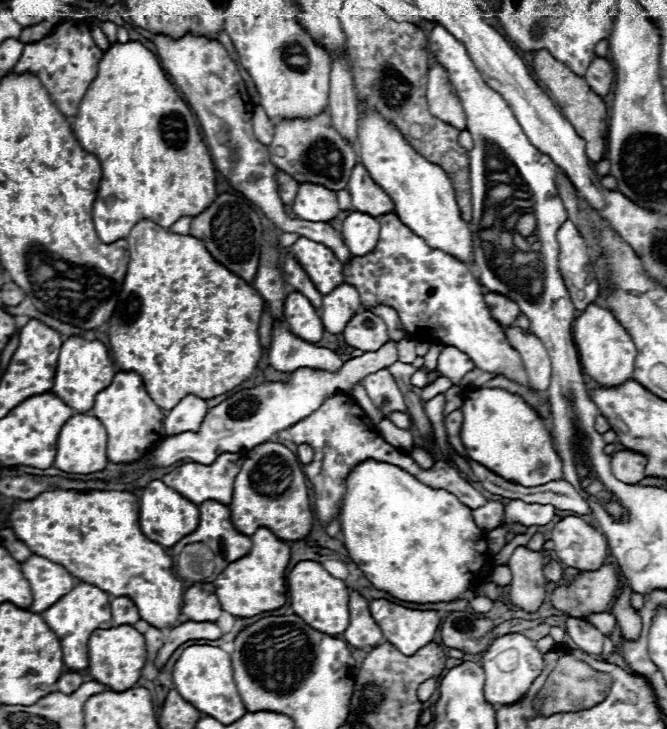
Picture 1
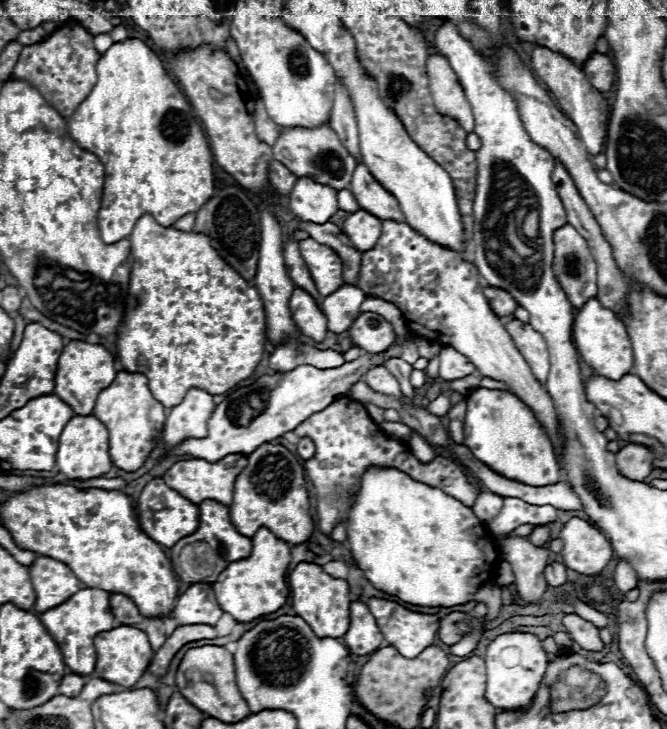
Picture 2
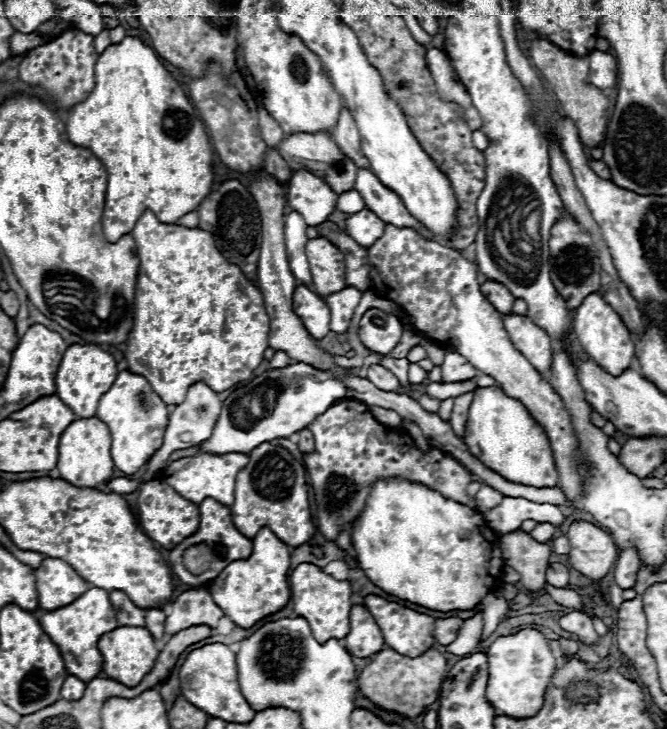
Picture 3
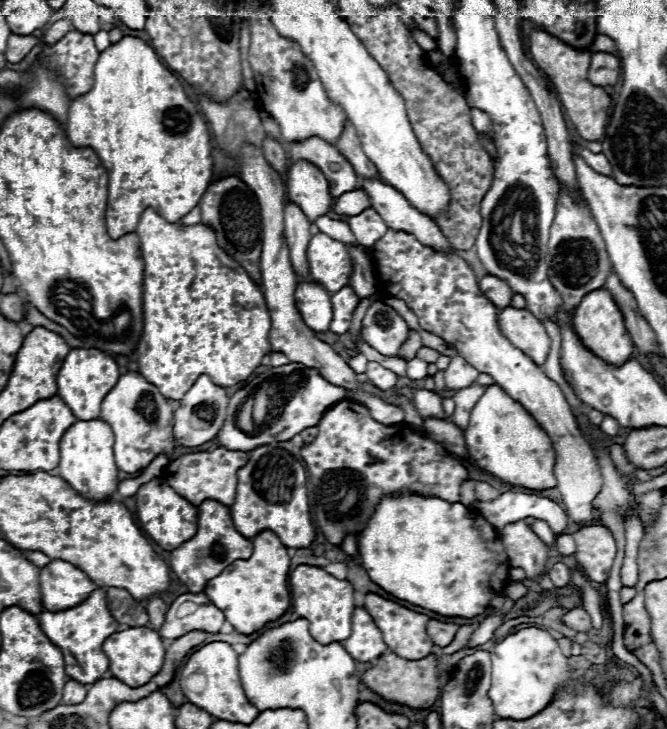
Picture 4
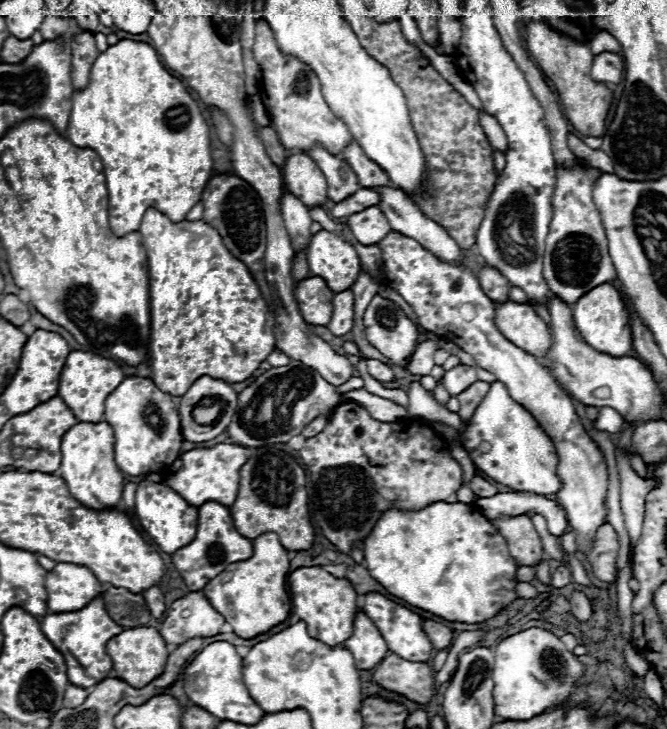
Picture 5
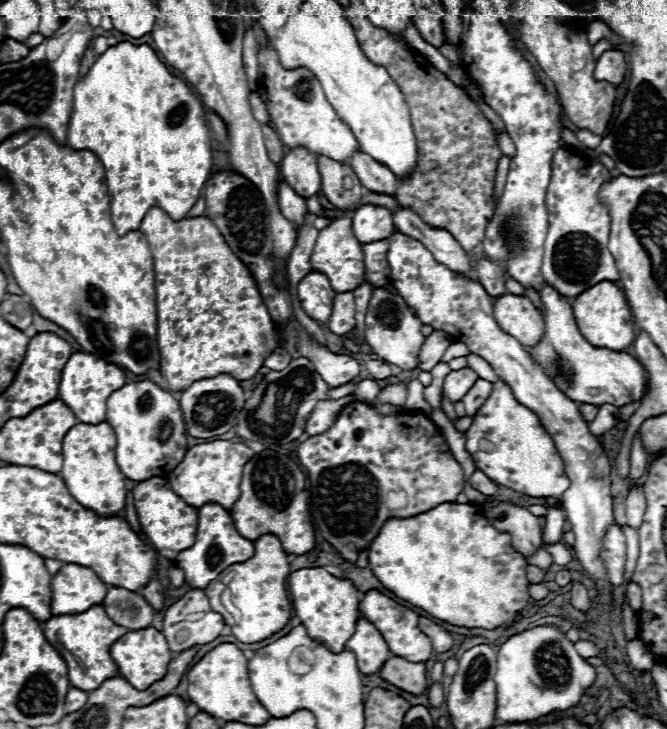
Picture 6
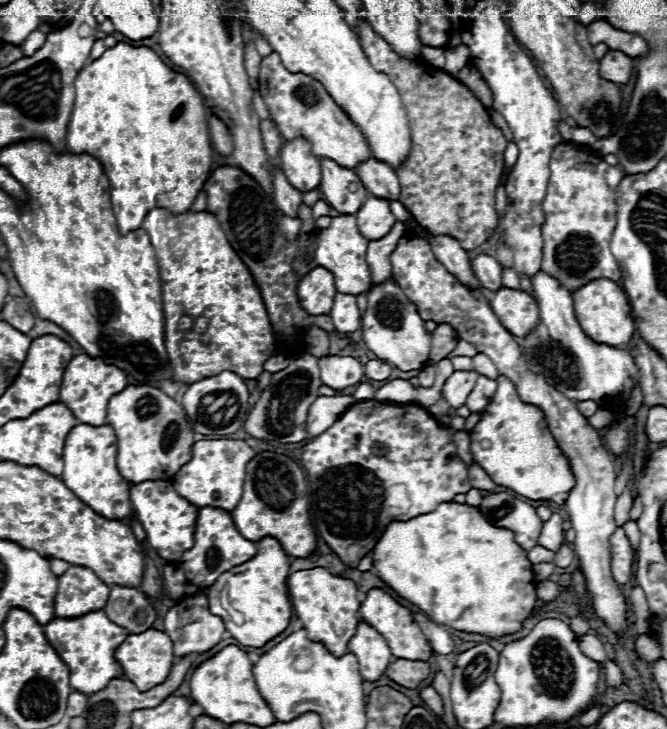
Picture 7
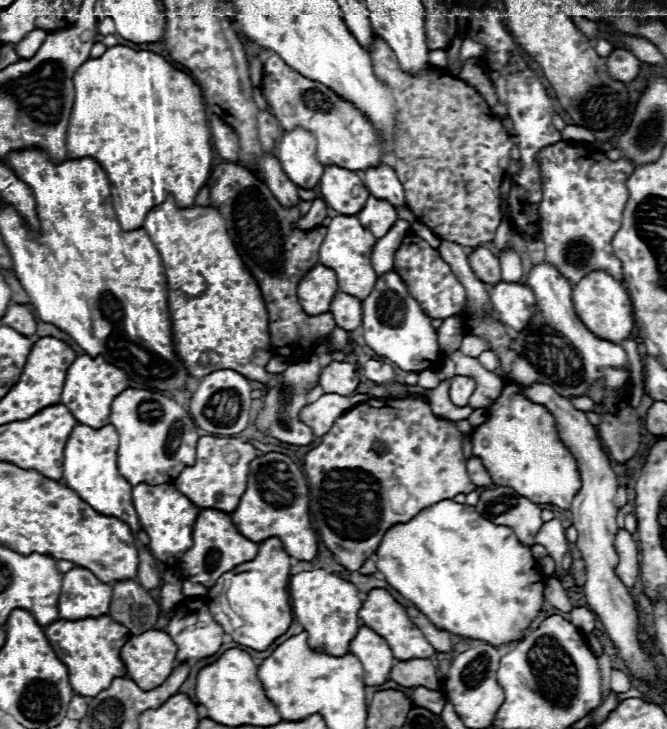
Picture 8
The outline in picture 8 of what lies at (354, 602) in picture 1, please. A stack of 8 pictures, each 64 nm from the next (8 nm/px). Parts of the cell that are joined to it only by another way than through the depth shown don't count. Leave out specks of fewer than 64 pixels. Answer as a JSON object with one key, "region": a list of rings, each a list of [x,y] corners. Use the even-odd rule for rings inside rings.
{"region":[[[362,626],[354,640],[350,642],[350,652],[360,660],[364,668],[364,682],[368,686],[378,686],[388,680],[388,672],[394,666],[394,656],[384,638],[378,638],[374,630]]]}

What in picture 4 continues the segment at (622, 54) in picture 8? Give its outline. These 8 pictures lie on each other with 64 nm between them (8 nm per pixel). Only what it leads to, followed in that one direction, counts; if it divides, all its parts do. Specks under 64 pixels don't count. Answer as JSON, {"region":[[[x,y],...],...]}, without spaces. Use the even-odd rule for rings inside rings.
{"region":[[[592,52],[588,80],[594,86],[614,86],[620,76],[620,60],[608,52]]]}

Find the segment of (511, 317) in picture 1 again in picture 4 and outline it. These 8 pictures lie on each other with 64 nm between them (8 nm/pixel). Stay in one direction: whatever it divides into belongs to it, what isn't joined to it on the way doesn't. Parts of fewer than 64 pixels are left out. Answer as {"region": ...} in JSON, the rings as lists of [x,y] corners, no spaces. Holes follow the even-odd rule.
{"region":[[[486,274],[482,280],[480,280],[480,290],[484,292],[484,296],[500,310],[504,310],[506,306],[510,306],[510,300],[512,300],[512,290],[506,282],[502,282],[500,278],[492,276],[492,274]]]}

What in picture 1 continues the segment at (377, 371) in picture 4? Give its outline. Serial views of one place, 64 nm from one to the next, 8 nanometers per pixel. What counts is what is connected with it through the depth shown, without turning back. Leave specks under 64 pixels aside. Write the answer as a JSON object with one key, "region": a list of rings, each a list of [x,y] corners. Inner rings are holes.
{"region":[[[384,368],[368,374],[362,380],[368,398],[382,412],[382,418],[388,418],[392,412],[406,412],[404,396],[394,380],[394,376]]]}

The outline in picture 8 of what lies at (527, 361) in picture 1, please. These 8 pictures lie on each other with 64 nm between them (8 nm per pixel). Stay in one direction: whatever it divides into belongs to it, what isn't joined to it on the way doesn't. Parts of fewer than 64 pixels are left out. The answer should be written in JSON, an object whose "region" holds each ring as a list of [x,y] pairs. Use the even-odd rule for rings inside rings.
{"region":[[[498,282],[490,288],[490,304],[504,326],[522,332],[538,312],[534,294],[528,286]]]}

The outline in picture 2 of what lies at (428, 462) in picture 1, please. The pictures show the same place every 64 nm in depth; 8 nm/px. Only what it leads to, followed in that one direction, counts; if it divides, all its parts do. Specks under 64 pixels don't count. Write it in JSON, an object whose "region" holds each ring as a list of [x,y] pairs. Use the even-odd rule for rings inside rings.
{"region":[[[412,432],[412,438],[410,438],[410,450],[412,450],[412,454],[414,454],[422,464],[432,462],[434,456],[436,456],[434,450],[432,450],[432,446],[430,446],[428,442],[424,442],[424,438],[418,436],[416,432]]]}

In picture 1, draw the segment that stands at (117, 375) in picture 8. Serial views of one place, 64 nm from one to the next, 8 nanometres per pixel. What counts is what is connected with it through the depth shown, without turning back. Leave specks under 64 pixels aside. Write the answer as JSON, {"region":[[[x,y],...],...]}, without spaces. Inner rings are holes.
{"region":[[[70,336],[60,346],[52,394],[62,398],[76,412],[88,412],[94,406],[96,394],[112,382],[114,374],[116,374],[114,362],[108,354],[108,348],[100,340],[90,342],[90,340],[84,340],[82,336]]]}

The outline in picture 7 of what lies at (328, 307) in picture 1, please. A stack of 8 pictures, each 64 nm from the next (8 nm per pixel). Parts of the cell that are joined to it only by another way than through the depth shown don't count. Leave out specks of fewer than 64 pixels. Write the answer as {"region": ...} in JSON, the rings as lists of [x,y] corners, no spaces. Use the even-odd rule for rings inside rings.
{"region":[[[336,294],[334,296],[334,306],[330,310],[330,318],[334,322],[336,332],[348,334],[360,328],[360,314],[356,306],[356,298],[352,294]]]}

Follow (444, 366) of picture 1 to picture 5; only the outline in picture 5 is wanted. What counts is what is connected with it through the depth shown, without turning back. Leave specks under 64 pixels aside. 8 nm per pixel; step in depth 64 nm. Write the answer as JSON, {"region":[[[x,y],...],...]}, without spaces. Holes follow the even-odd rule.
{"region":[[[458,364],[452,370],[446,370],[444,372],[444,378],[442,378],[442,382],[444,382],[446,390],[450,392],[450,396],[460,394],[462,390],[466,390],[476,380],[478,380],[476,378],[476,368],[466,366],[466,364]]]}

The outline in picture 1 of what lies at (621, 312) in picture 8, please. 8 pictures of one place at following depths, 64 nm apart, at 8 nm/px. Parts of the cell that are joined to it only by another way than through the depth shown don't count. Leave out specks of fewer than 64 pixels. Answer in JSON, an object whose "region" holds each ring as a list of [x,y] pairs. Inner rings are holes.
{"region":[[[590,304],[574,322],[572,336],[580,354],[580,364],[584,372],[604,388],[616,388],[632,378],[636,346],[628,334],[628,330],[614,318],[614,314],[606,308]]]}

